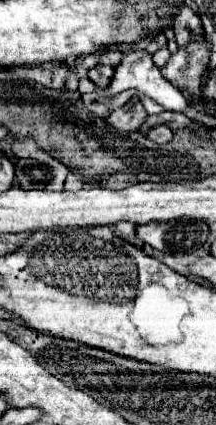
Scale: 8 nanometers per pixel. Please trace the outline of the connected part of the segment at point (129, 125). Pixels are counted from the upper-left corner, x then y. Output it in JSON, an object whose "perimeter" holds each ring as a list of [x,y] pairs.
{"perimeter":[[[140,101],[134,103],[134,107],[130,111],[124,111],[124,109],[118,109],[114,113],[110,113],[110,117],[106,119],[106,123],[118,131],[138,131],[140,125],[144,123],[146,119],[146,111],[142,107]]]}

